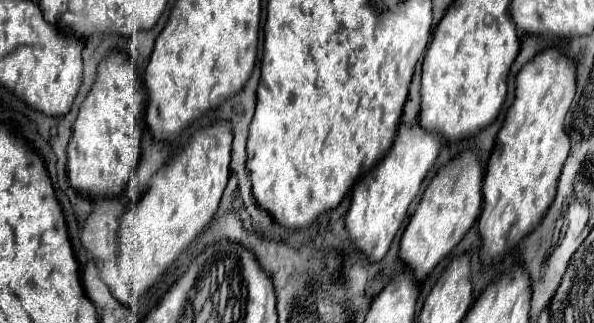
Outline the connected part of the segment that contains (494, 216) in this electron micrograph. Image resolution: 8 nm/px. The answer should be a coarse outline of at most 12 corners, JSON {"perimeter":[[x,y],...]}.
{"perimeter":[[574,62],[516,76],[484,176],[482,262],[540,224],[568,158]]}

